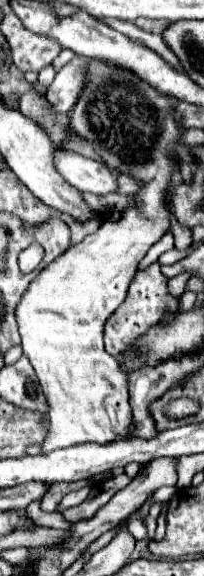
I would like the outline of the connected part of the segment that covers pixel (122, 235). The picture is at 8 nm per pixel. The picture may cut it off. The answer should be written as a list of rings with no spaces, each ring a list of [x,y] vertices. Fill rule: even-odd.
[[[90,58],[90,82],[82,90],[82,98],[74,104],[70,112],[70,130],[84,138],[102,162],[114,172],[126,172],[138,182],[138,192],[132,196],[134,202],[122,210],[118,220],[106,220],[102,226],[86,236],[80,244],[70,246],[62,256],[50,262],[30,284],[16,308],[16,320],[22,336],[22,350],[30,364],[36,370],[44,396],[48,400],[50,430],[42,444],[42,454],[50,450],[66,448],[72,444],[84,442],[116,442],[130,438],[128,430],[132,428],[132,410],[128,404],[128,372],[122,370],[122,364],[104,350],[102,328],[106,318],[124,302],[128,286],[138,272],[140,260],[146,256],[150,246],[158,242],[164,232],[170,228],[170,198],[172,198],[172,176],[178,170],[180,162],[180,138],[186,130],[174,122],[174,98],[150,90],[146,82],[138,82],[130,70],[118,70],[118,66],[106,66],[98,58]]]

